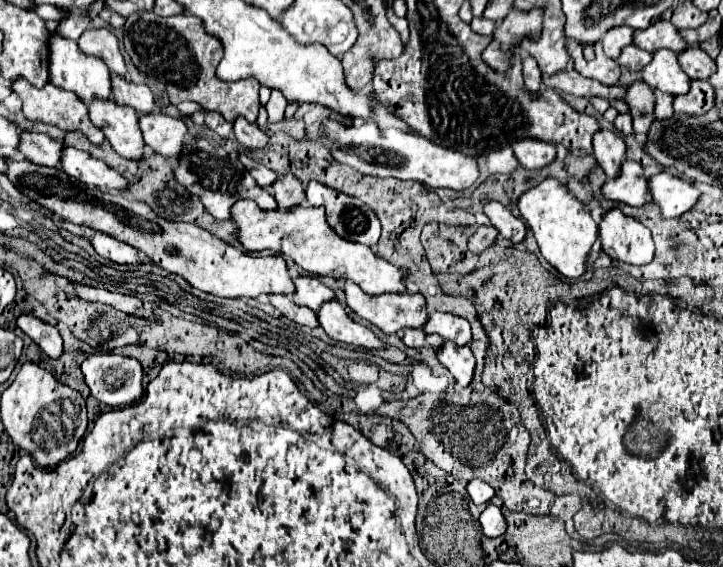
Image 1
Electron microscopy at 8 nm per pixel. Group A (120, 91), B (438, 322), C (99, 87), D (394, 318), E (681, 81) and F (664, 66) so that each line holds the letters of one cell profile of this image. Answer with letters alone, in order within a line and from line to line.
A
B
C
D
E F

